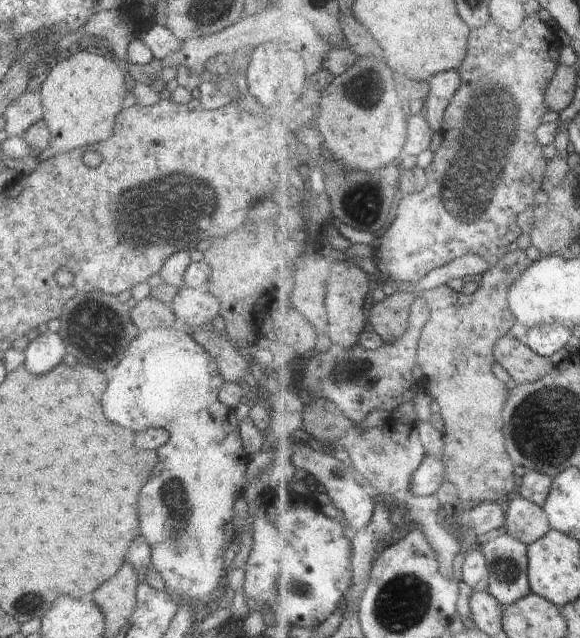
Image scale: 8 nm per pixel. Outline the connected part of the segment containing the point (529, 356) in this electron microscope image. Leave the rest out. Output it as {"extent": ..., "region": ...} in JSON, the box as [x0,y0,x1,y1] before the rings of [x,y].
{"extent":[496,335,555,383],"region":[[[509,335],[496,343],[496,355],[500,355],[500,363],[512,373],[518,383],[532,383],[546,377],[554,371],[555,365],[550,357],[542,356],[531,349],[525,340],[519,341]]]}

